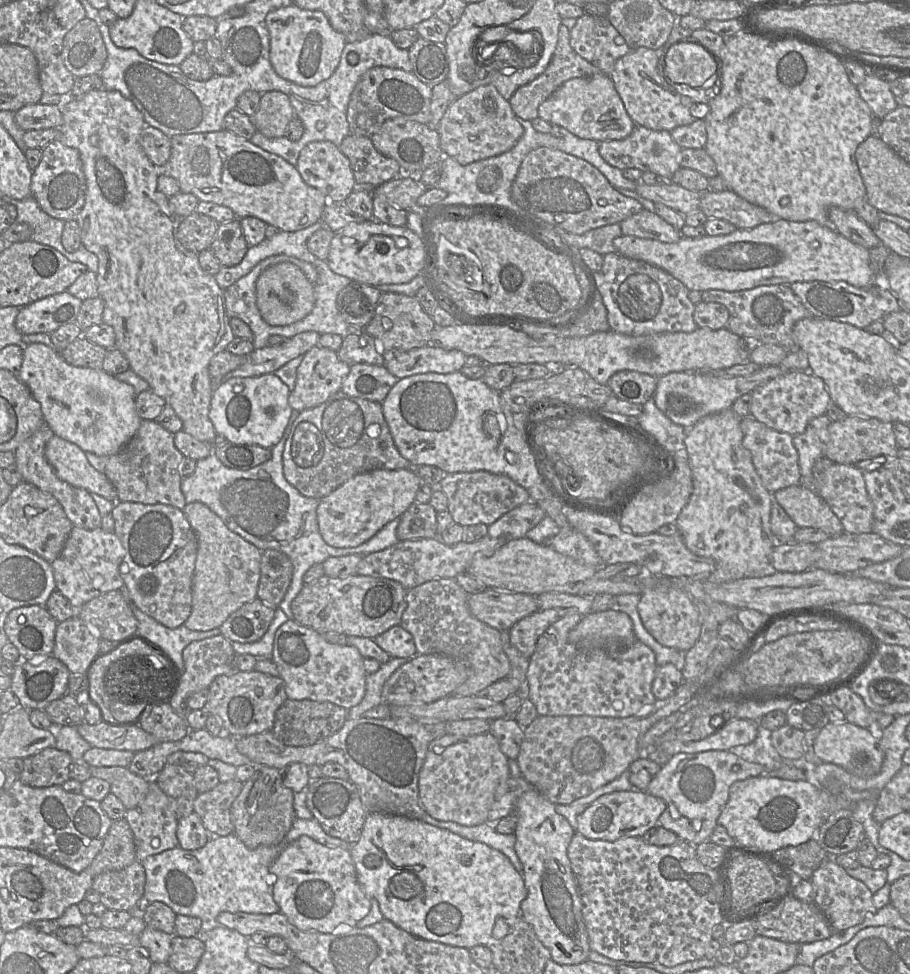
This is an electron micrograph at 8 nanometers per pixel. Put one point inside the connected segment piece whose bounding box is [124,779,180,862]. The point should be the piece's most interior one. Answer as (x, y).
(154, 821)

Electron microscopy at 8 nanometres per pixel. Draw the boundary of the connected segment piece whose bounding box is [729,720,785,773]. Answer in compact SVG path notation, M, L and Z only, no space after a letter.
M759 720L755 721L758 721L758 735L755 741L732 747L729 751L745 761L763 765L767 773L780 768L785 764L785 760L771 743L771 731L759 725Z

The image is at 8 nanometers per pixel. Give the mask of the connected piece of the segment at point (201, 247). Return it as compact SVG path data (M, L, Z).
M195 211L181 218L177 228L177 237L185 249L198 254L210 249L218 226L219 223L213 218Z

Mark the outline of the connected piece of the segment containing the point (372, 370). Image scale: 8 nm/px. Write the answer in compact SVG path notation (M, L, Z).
M357 363L350 366L341 390L352 397L382 403L398 380L384 365Z

